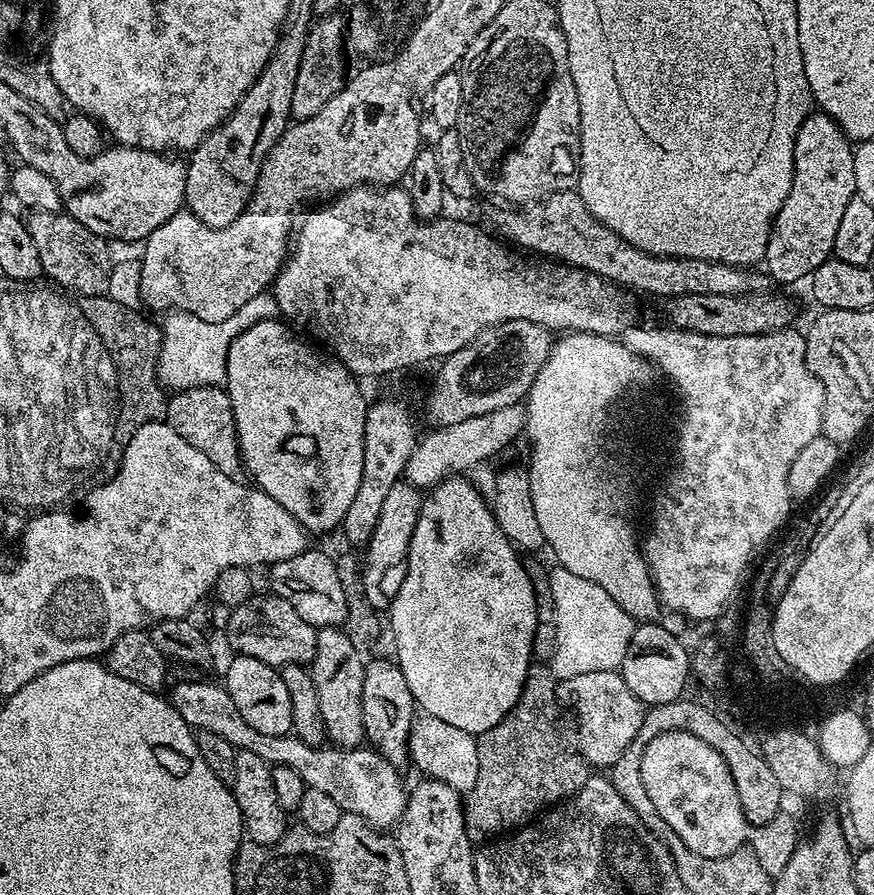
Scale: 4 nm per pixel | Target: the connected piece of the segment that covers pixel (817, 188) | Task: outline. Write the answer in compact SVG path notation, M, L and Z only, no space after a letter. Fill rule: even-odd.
M813 111L802 122L794 142L794 178L786 202L772 223L763 263L768 264L767 275L780 284L807 281L822 262L832 256L834 234L846 206L857 195L854 178L853 141L844 135L828 115Z

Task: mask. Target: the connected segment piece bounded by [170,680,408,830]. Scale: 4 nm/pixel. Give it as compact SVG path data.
M184 680L173 686L170 703L196 732L218 734L218 738L226 738L226 742L230 742L230 746L239 751L258 754L258 758L262 758L273 768L290 766L290 770L296 771L309 788L322 790L322 794L330 794L330 798L338 802L341 813L358 814L358 818L377 830L392 830L399 824L408 804L408 792L400 781L401 773L398 769L371 747L311 748L294 734L261 734L259 730L254 730L254 726L250 726L250 722L246 722L246 718L242 718L238 706L234 706L234 698L230 698L220 682L211 684L208 680Z

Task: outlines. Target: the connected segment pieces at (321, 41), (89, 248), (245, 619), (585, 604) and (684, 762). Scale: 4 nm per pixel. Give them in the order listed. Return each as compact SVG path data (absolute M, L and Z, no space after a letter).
M324 14L313 23L312 29L308 32L308 41L306 50L302 50L302 66L298 66L298 82L294 82L294 102L292 103L292 120L305 120L338 90L343 88L346 83L346 72L344 76L344 48L346 49L346 20L340 17L340 14Z
M29 211L26 216L28 233L34 238L34 247L38 250L38 258L42 262L45 272L56 276L64 282L66 290L76 296L103 296L108 291L110 282L110 270L114 263L114 256L108 253L109 241L104 240L98 234L86 230L82 222L78 222L72 216L59 212L34 212Z
M275 594L268 596L253 595L242 606L231 609L229 624L226 629L228 640L232 643L232 652L258 658L258 662L266 662L277 670L286 664L311 665L316 657L317 629L302 622L301 616L294 611L288 600Z
M556 566L548 576L548 592L552 595L552 604L556 607L556 653L550 659L552 673L557 681L569 680L578 674L594 674L595 672L614 672L619 669L622 658L626 658L626 646L630 646L630 638L636 633L637 621L632 619L602 586L590 582L586 578L578 578L578 574L570 574L570 570Z
M686 728L665 729L648 743L642 756L642 782L662 820L695 856L730 857L751 841L754 826L742 810L727 757L695 732Z

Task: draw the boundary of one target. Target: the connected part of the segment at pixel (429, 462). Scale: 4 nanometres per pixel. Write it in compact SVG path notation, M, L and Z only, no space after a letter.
M523 403L502 406L502 410L490 410L478 418L466 418L466 422L454 422L449 428L436 428L428 437L417 443L410 462L404 468L408 483L421 490L431 490L441 480L453 474L467 473L467 468L496 456L516 435L526 428L526 408Z

